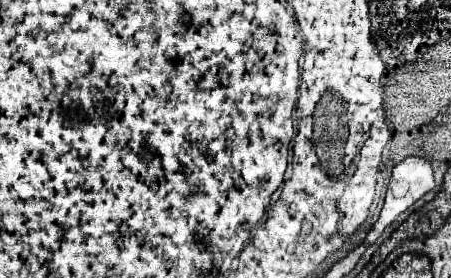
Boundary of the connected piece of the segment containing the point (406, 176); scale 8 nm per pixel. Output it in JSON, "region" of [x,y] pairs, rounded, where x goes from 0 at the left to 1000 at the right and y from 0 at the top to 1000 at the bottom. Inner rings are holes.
{"region":[[[902,561],[894,583],[885,583],[871,604],[871,633],[863,647],[854,734],[845,755],[845,777],[836,806],[818,827],[809,856],[809,885],[827,878],[845,835],[885,777],[894,770],[911,734],[920,734],[929,712],[938,712],[947,691],[956,691],[965,669],[960,640],[960,597],[947,568],[933,561]]]}

